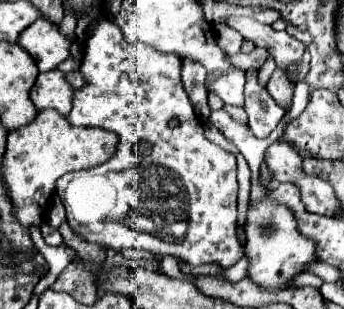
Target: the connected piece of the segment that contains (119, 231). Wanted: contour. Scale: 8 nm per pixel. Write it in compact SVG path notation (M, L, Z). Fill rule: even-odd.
M103 19L97 27L95 27L95 33L91 33L91 37L85 41L85 57L83 57L83 61L81 61L81 73L83 73L83 77L87 79L87 85L85 87L81 87L81 89L77 89L75 91L75 99L73 99L73 109L71 109L71 113L69 113L69 123L71 125L77 125L77 127L101 127L101 129L109 129L109 131L113 131L113 133L117 133L117 137L119 137L119 143L117 143L117 149L115 149L115 153L111 155L111 159L107 159L105 163L101 163L101 165L97 165L91 169L74 171L66 173L57 181L56 183L56 194L59 195L63 205L65 205L65 209L67 209L67 223L69 223L69 227L81 237L81 239L85 239L85 241L91 241L91 243L99 243L99 245L105 245L105 247L111 247L111 249L115 249L115 251L119 251L119 249L147 249L147 251L151 251L151 253L167 253L167 255L173 255L173 257L177 257L177 259L181 259L181 261L185 261L185 263L189 263L191 267L197 267L197 265L203 265L203 263L215 263L215 265L219 265L221 269L227 269L227 267L231 267L231 265L235 265L241 257L243 257L243 247L241 247L241 243L239 243L239 239L237 239L237 191L239 191L239 183L237 183L237 165L235 165L235 155L233 153L229 153L229 151L225 151L225 149L221 149L219 145L212 143L211 141L207 141L205 139L205 133L203 133L203 127L201 127L201 121L197 119L197 115L195 115L195 111L193 111L193 105L191 105L191 101L189 101L189 97L187 97L187 93L185 93L185 89L183 89L183 83L181 83L181 57L179 55L175 55L175 53L159 53L159 51L155 51L155 49L151 49L149 45L143 45L143 43L127 43L125 39L123 39L123 33L119 33L119 27L113 23L113 21L107 21L107 19ZM171 119L179 119L181 121L181 127L177 127L177 129L169 129L169 121ZM135 145L139 145L139 157L135 157ZM143 163L143 191L145 193L149 193L147 195L147 201L151 201L151 203L147 203L147 205L143 205L143 221L131 221L131 217L127 217L127 215L135 215L133 211L137 211L135 207L129 207L129 205L115 205L115 209L117 209L117 215L119 217L123 217L121 221L109 221L109 211L107 211L107 207L105 205L91 205L91 203L95 203L95 201L91 201L91 183L87 181L89 177L99 177L99 175L105 175L109 171L122 171L128 168L135 168L138 164L141 165Z

